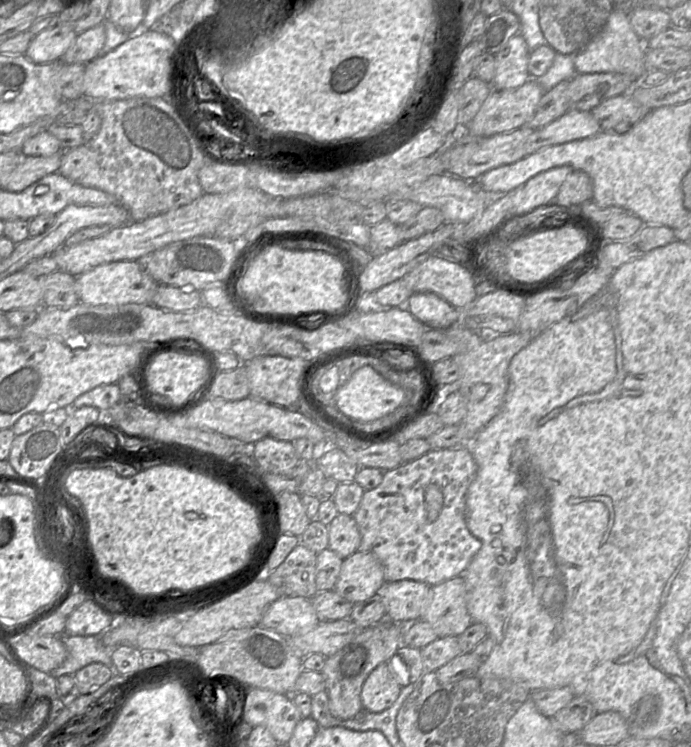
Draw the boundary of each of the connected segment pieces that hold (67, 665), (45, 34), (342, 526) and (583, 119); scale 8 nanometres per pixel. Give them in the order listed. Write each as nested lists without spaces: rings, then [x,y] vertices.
[[[65,631],[59,636],[66,647],[67,657],[59,667],[50,672],[56,679],[62,675],[74,675],[78,670],[94,662],[113,667],[113,648],[106,647],[99,636],[70,635],[65,634]]]
[[[58,24],[34,36],[25,55],[35,64],[60,61],[77,35],[72,25]]]
[[[338,513],[327,527],[328,548],[340,558],[345,559],[358,551],[361,535],[353,516]]]
[[[568,110],[548,125],[534,130],[526,140],[526,156],[544,147],[595,136],[601,132],[591,111]]]

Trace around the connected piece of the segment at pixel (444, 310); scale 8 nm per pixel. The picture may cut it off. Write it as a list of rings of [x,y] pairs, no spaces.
[[[414,293],[405,307],[428,329],[446,329],[454,325],[459,310],[434,293]]]

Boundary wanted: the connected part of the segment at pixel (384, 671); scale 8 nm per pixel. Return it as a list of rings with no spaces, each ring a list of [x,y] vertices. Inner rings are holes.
[[[381,663],[365,679],[361,691],[362,707],[370,712],[379,713],[396,701],[401,686],[390,672],[388,663]]]

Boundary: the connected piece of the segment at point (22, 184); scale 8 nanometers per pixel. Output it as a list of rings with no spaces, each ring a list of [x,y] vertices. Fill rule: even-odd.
[[[64,151],[48,156],[23,157],[18,166],[10,173],[3,188],[10,192],[21,192],[41,178],[57,173]]]

